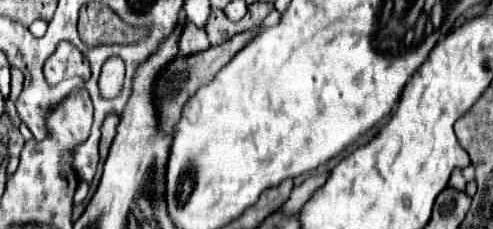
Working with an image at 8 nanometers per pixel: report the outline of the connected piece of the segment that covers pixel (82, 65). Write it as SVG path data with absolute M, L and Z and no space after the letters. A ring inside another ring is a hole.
M61 41L56 46L54 54L44 64L44 76L50 86L56 86L58 82L72 78L72 76L80 76L80 78L88 80L90 66L88 66L88 60L84 58L84 54L76 46L72 46L68 41Z

